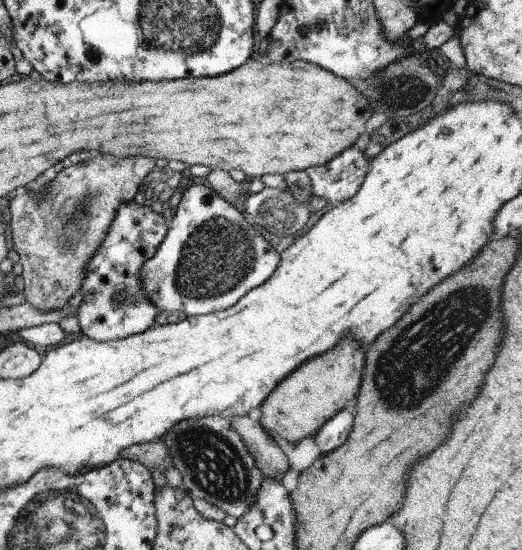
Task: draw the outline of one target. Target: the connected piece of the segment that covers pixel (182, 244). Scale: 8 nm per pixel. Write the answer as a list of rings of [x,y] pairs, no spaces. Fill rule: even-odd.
[[[191,184],[181,198],[155,254],[139,268],[139,284],[149,302],[163,312],[179,312],[187,317],[225,310],[251,288],[263,284],[279,264],[280,254],[253,230],[236,207],[223,200],[207,184]]]

